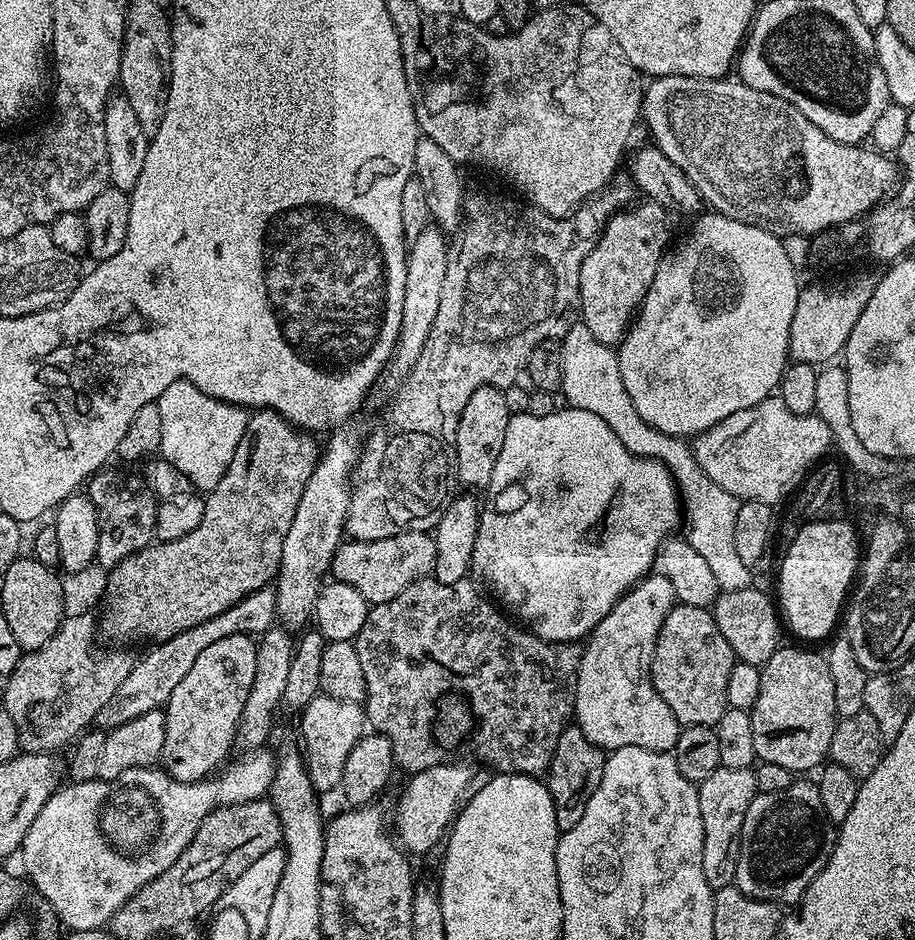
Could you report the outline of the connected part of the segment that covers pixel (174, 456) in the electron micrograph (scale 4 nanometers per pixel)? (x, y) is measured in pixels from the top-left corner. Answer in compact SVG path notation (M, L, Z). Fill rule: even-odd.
M188 380L166 386L155 403L158 414L162 414L159 455L164 456L164 460L156 458L147 465L146 476L152 491L160 498L193 489L200 494L212 492L214 486L222 482L222 474L226 474L226 466L230 466L230 458L234 458L234 450L238 450L238 442L242 442L249 413L238 404L227 404L225 400L207 396Z

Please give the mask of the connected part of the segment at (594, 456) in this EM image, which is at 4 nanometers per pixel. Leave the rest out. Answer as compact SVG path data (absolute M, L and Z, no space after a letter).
M567 406L557 407L556 412L546 414L546 418L534 418L534 414L527 411L509 415L506 442L502 442L502 454L498 454L498 462L494 462L494 474L490 474L490 482L483 496L477 537L474 541L472 558L474 572L492 587L491 595L501 605L508 604L507 611L527 631L533 632L538 638L549 640L551 644L580 642L588 633L593 632L598 622L602 622L602 618L610 614L612 607L625 596L628 589L653 571L652 563L653 566L657 563L661 545L676 532L675 528L679 524L681 527L682 524L680 489L676 487L676 479L672 477L667 466L661 460L630 454L630 450L626 450L626 446L618 442L618 434L614 434L614 430L610 430L610 426L606 426L606 422L598 418L598 414L590 414L590 410L578 410Z

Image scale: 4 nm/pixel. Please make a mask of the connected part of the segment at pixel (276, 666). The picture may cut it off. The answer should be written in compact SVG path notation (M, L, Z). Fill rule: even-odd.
M272 626L259 637L256 645L256 657L258 658L257 665L254 666L254 686L250 686L250 695L246 698L246 706L240 715L240 725L236 730L239 743L245 744L245 749L255 750L265 747L269 742L268 735L272 732L272 715L276 712L276 707L279 709L284 702L286 694L286 678L290 675L290 662L292 661L292 653L294 651L294 636L287 627Z

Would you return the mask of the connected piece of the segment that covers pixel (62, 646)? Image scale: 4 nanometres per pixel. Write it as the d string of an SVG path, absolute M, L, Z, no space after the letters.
M91 611L77 617L65 615L54 638L37 652L25 652L6 677L8 685L4 688L2 708L14 718L14 726L18 726L23 751L56 754L59 748L71 745L129 677L134 656L123 652L120 646L103 652L96 648L96 636L98 620Z

